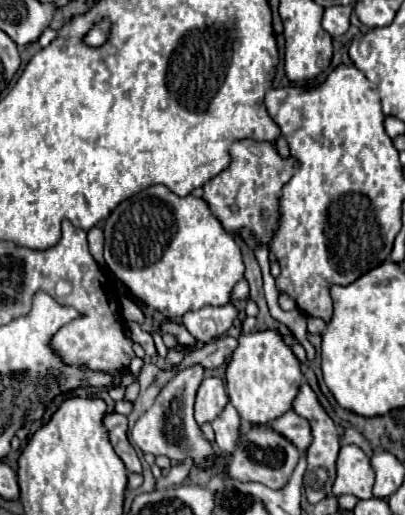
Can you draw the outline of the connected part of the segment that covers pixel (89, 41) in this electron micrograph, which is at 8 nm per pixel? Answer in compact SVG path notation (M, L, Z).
M103 18L101 22L91 26L91 30L83 36L83 42L87 46L91 46L91 48L99 48L99 46L103 46L107 42L109 34L111 34L111 22L107 18Z

